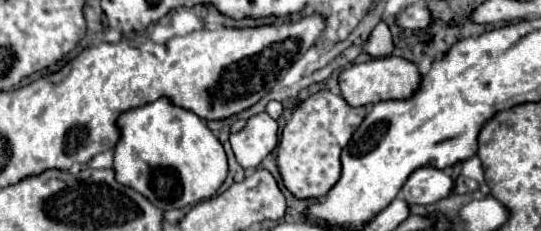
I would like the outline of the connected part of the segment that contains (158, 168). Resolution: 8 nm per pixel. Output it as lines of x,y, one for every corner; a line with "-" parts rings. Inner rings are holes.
166,97
122,113
118,127
122,137
114,147
116,181
136,189
162,211
210,199
228,175
222,143
198,115
172,105

